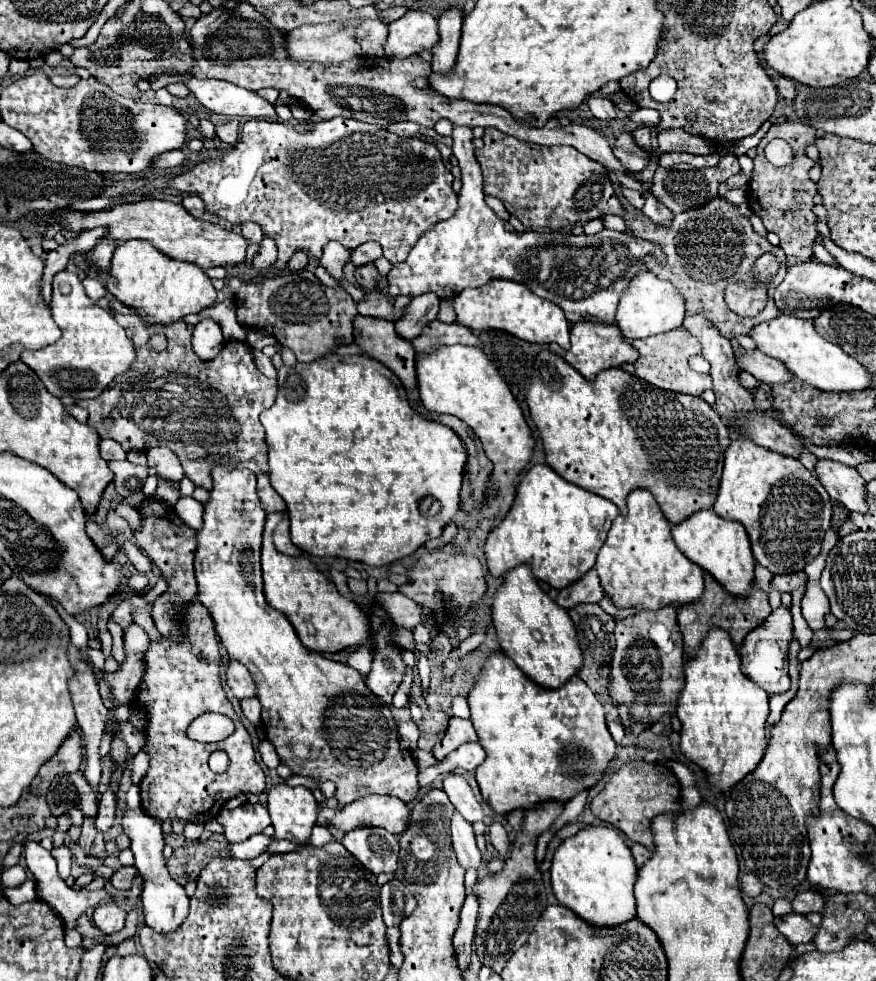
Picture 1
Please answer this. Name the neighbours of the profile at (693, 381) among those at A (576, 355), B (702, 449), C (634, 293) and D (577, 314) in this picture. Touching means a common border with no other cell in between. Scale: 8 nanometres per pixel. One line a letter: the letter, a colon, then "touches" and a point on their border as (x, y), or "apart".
A: touches (637, 357)
B: touches (657, 386)
C: touches (657, 334)
D: apart

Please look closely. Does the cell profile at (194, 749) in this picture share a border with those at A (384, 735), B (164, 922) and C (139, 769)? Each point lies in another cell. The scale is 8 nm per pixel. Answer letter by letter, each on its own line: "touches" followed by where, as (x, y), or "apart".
A: touches (211, 618)
B: touches (151, 816)
C: touches (148, 764)

